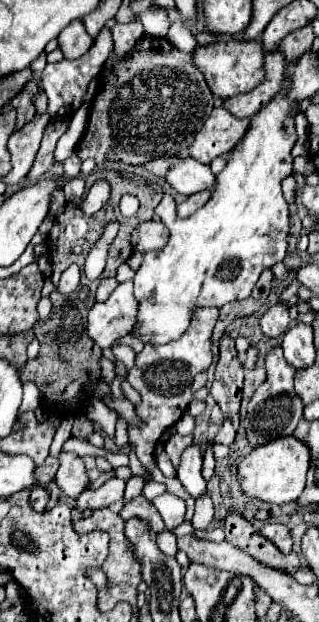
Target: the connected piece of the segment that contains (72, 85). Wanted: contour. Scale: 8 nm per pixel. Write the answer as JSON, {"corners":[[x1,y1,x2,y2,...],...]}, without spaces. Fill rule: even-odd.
{"corners":[[102,27,100,33,94,37,94,45,90,47,90,51,86,55,82,55,82,59,58,61,58,63,46,65,46,69,42,73,42,89,48,97,46,113,50,115,50,119,66,119,84,103,84,95,88,91,88,85,102,71,112,47,114,47,114,39,110,35,110,29]]}

